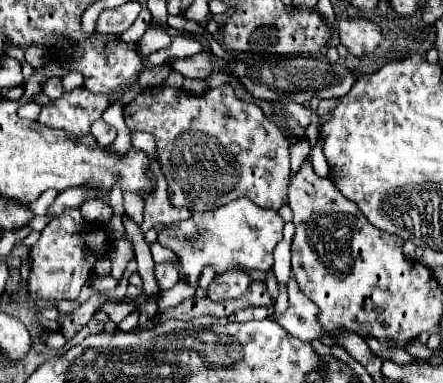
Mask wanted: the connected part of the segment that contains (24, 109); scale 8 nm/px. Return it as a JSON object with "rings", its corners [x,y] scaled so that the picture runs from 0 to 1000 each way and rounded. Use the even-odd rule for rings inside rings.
{"rings":[[[61,269],[61,274],[43,279],[43,305],[47,308],[84,313],[90,292],[93,274],[84,274],[84,269]]]}

